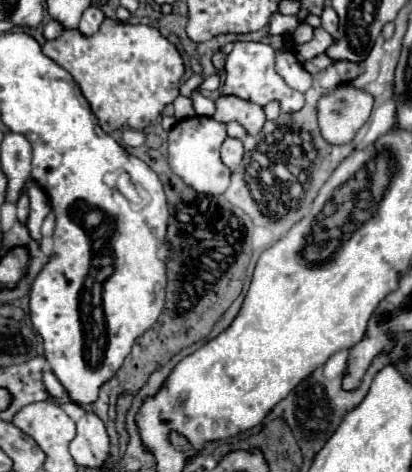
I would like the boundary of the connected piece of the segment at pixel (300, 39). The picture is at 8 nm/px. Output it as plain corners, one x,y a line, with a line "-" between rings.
301,24
293,34
293,39
297,45
304,44
312,40
314,28
308,24

